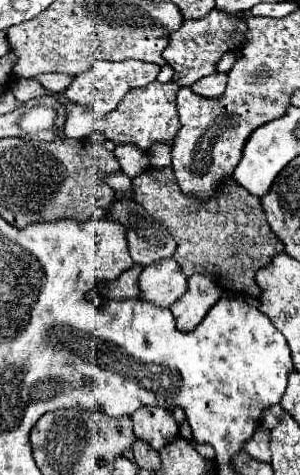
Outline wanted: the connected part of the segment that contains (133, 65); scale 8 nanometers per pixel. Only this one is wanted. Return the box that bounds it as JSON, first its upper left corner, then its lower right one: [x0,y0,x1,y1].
[65,61,159,117]

